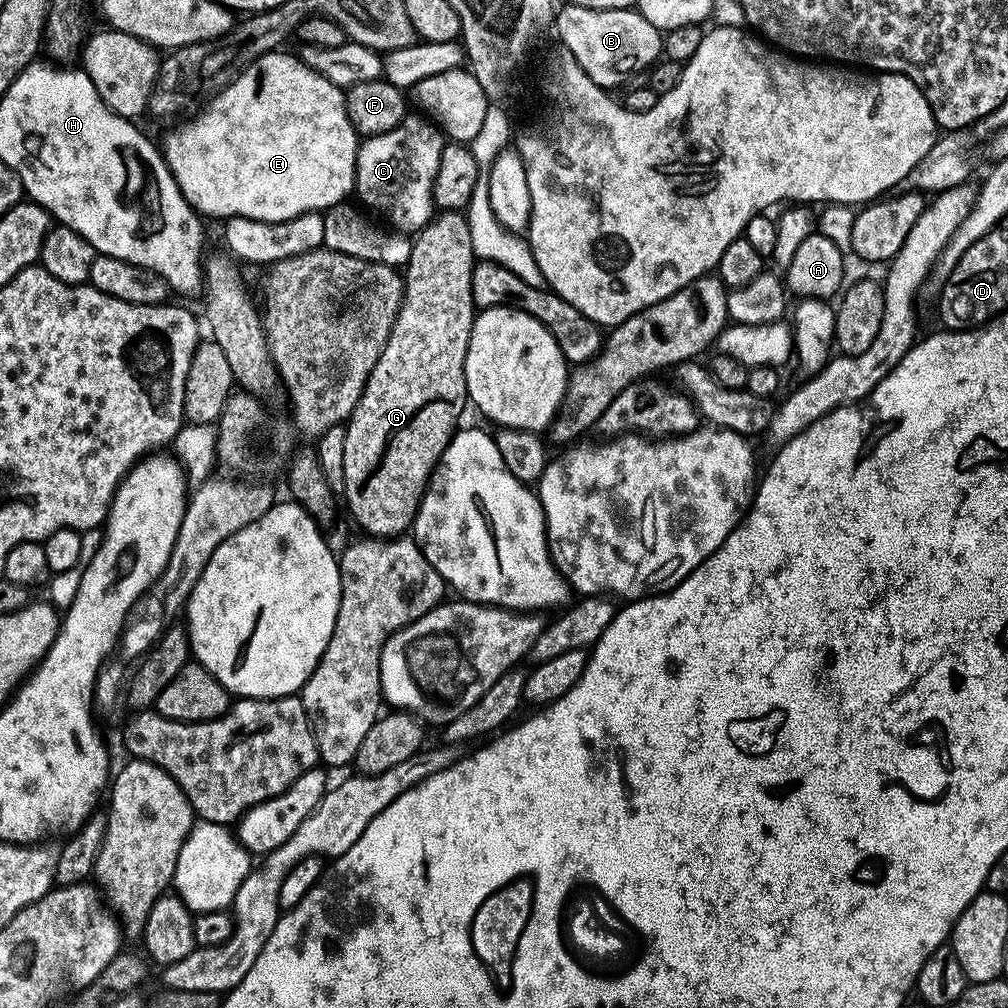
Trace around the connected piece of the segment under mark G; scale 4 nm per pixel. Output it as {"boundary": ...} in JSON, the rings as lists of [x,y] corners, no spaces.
{"boundary":[[[444,210],[433,215],[432,221],[419,232],[415,233],[412,240],[409,260],[402,272],[404,281],[404,300],[395,309],[396,320],[393,322],[386,339],[385,348],[375,363],[373,372],[369,374],[362,390],[358,404],[352,412],[352,416],[346,421],[344,433],[346,434],[346,455],[342,458],[344,467],[344,491],[342,500],[348,503],[348,508],[352,511],[352,516],[365,528],[367,535],[372,538],[400,538],[411,529],[412,523],[416,521],[420,499],[424,496],[424,491],[428,488],[428,479],[439,464],[442,454],[446,450],[448,443],[458,431],[461,423],[460,415],[464,412],[464,407],[469,407],[468,387],[466,386],[466,350],[470,346],[470,334],[478,315],[478,309],[474,302],[474,290],[472,289],[472,268],[478,263],[476,255],[470,246],[470,226],[467,215],[460,210]]]}

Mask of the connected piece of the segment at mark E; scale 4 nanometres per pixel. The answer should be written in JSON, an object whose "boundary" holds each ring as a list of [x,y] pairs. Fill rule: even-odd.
{"boundary":[[[285,50],[268,52],[258,57],[255,61],[237,72],[227,85],[221,88],[211,98],[212,101],[197,114],[193,120],[172,128],[164,136],[162,151],[164,163],[176,179],[176,184],[182,190],[186,202],[201,217],[213,216],[219,222],[227,222],[232,216],[242,218],[254,218],[258,222],[286,222],[298,218],[307,212],[324,212],[336,204],[343,204],[353,195],[356,186],[356,149],[358,147],[358,133],[346,114],[346,102],[344,92],[334,82],[322,78],[314,70],[310,70],[300,61],[299,55],[292,56]]]}

